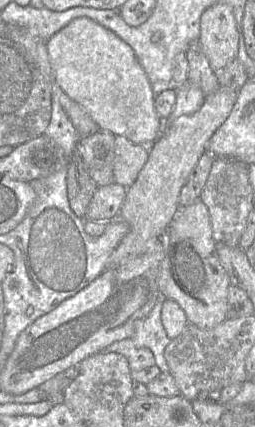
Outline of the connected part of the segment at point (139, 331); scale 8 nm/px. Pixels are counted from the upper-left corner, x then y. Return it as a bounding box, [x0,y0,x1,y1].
[102,296,171,373]

